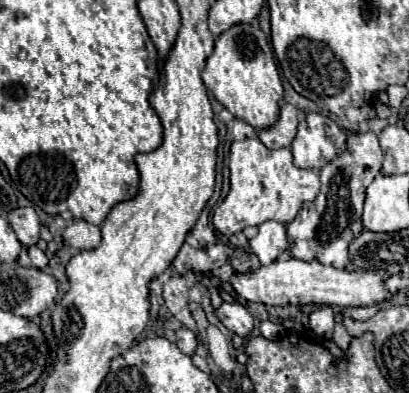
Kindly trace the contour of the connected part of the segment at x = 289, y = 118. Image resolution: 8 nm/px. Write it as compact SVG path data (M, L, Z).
M283 104L281 106L281 118L275 126L267 128L267 130L257 130L259 140L269 148L269 150L277 150L277 148L289 148L295 132L299 126L299 118L297 118L297 108L293 104Z

